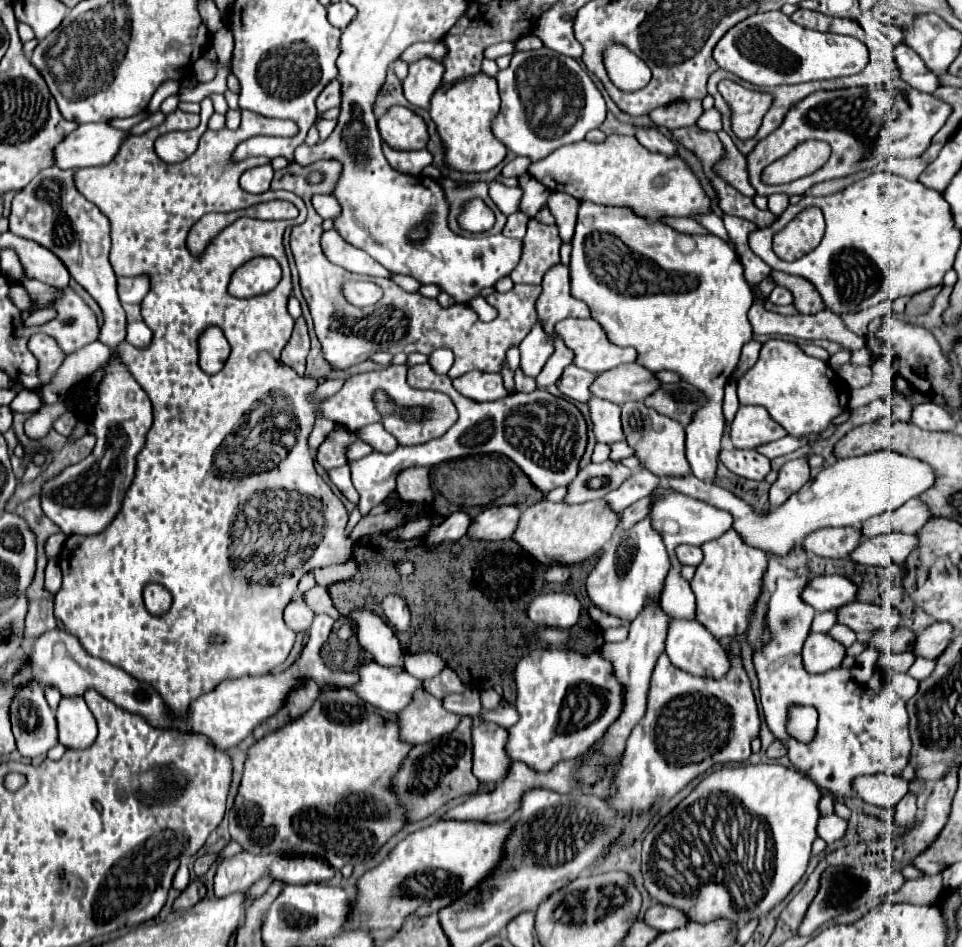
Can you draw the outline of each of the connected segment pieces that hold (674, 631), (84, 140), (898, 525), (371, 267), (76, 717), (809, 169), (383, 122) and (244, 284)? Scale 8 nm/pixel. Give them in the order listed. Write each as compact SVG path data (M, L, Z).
M670 620L670 628L668 628L668 634L666 634L666 654L668 654L668 658L674 666L678 666L684 672L696 674L696 676L722 678L730 668L726 650L696 620Z
M80 124L54 148L54 166L70 170L108 164L126 136L108 124Z
M914 498L914 500L908 500L902 508L894 510L894 512L886 512L882 516L874 516L874 518L862 522L860 528L862 528L862 532L866 532L866 538L874 538L874 536L886 534L890 530L916 534L930 516L932 514L930 514L928 506L924 502L920 502L918 498Z
M326 230L322 234L320 244L322 244L322 252L326 252L326 258L332 264L338 264L354 274L384 276L384 278L390 276L390 272L384 266L380 266L376 260L372 260L366 252L348 244L336 230Z
M62 698L56 720L60 744L68 750L84 750L96 740L96 720L88 710L84 698Z
M804 142L796 146L788 156L776 160L762 172L764 184L788 184L802 176L814 174L830 158L830 146L826 142Z
M392 106L378 118L382 140L394 150L422 150L428 142L424 120L404 106Z
M256 256L233 273L228 293L237 298L252 298L270 292L280 280L280 264L270 256Z

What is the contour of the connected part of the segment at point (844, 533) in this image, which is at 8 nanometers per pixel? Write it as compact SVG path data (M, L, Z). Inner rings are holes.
M822 528L804 538L802 548L822 558L846 558L860 542L860 528Z

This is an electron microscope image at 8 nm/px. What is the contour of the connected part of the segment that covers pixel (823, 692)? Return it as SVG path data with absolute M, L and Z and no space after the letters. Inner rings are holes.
M812 574L776 580L776 592L770 596L766 614L772 642L762 652L754 654L754 666L760 680L760 702L772 734L788 744L790 762L806 772L818 786L838 796L852 796L850 782L856 776L878 772L900 776L902 768L908 764L912 746L908 736L908 714L904 700L886 684L882 672L878 672L878 684L872 682L872 688L860 684L854 672L844 668L834 668L824 674L804 672L800 650L810 632L814 608L800 600L800 592L810 578ZM793 704L812 705L818 710L820 720L812 742L800 742L786 732L788 711Z

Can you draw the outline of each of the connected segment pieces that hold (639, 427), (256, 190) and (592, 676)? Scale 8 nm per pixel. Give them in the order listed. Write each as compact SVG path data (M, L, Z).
M626 402L622 404L622 430L626 432L626 442L634 448L634 456L640 460L642 468L650 470L658 478L690 476L690 466L684 456L682 424L646 408L642 402Z
M258 166L258 168L252 168L252 170L246 170L240 178L240 186L250 192L250 194L262 194L270 188L270 180L272 180L272 166Z
M534 648L518 662L514 680L520 720L508 728L506 752L536 772L550 772L556 764L582 756L622 710L622 688L600 652L582 656L574 650Z

